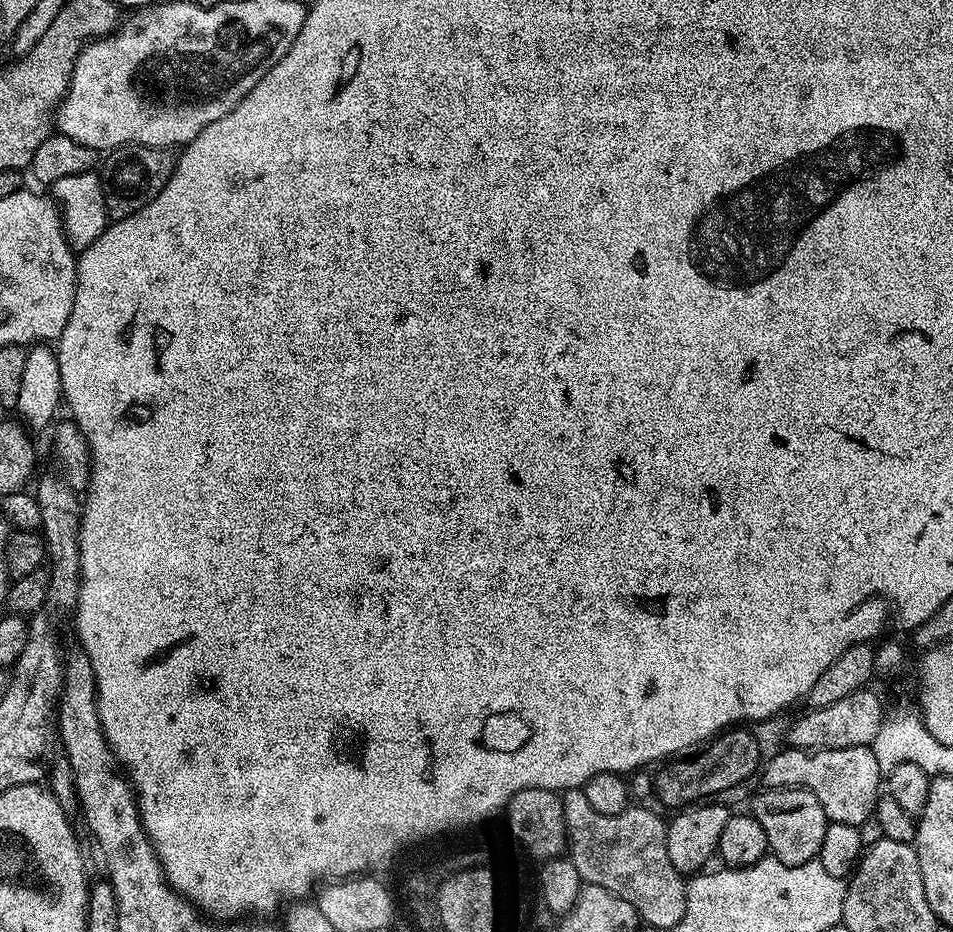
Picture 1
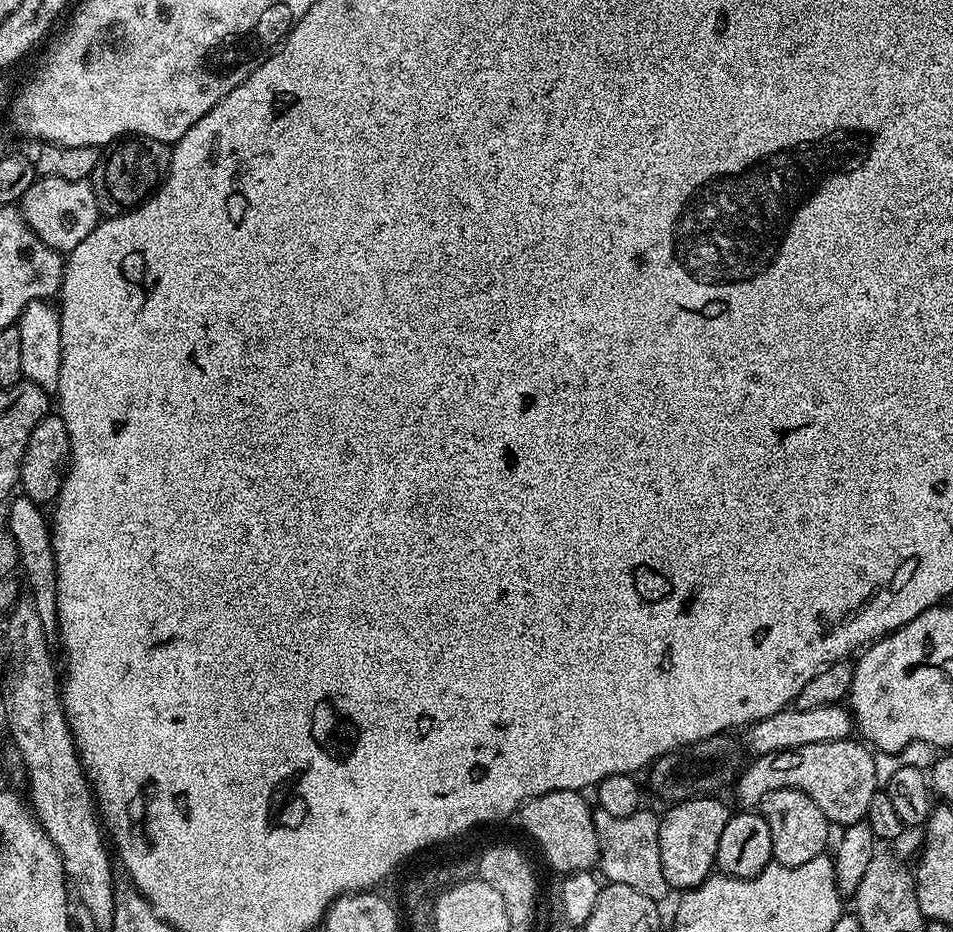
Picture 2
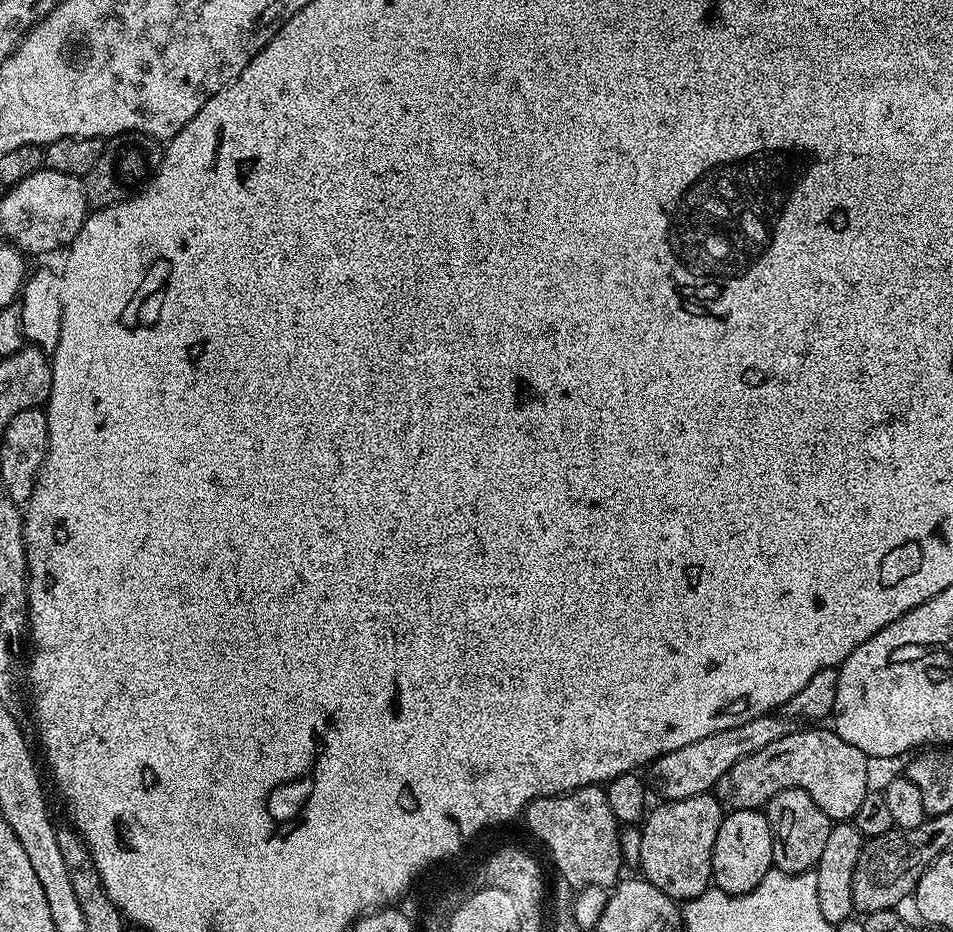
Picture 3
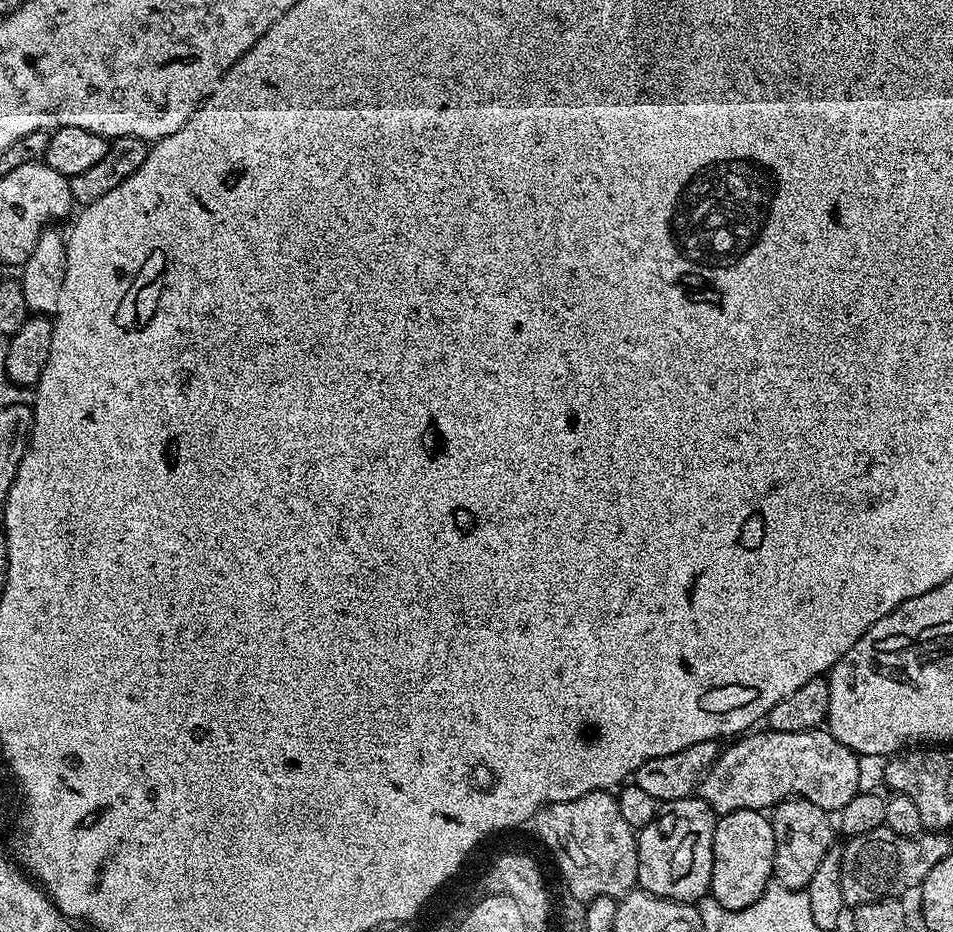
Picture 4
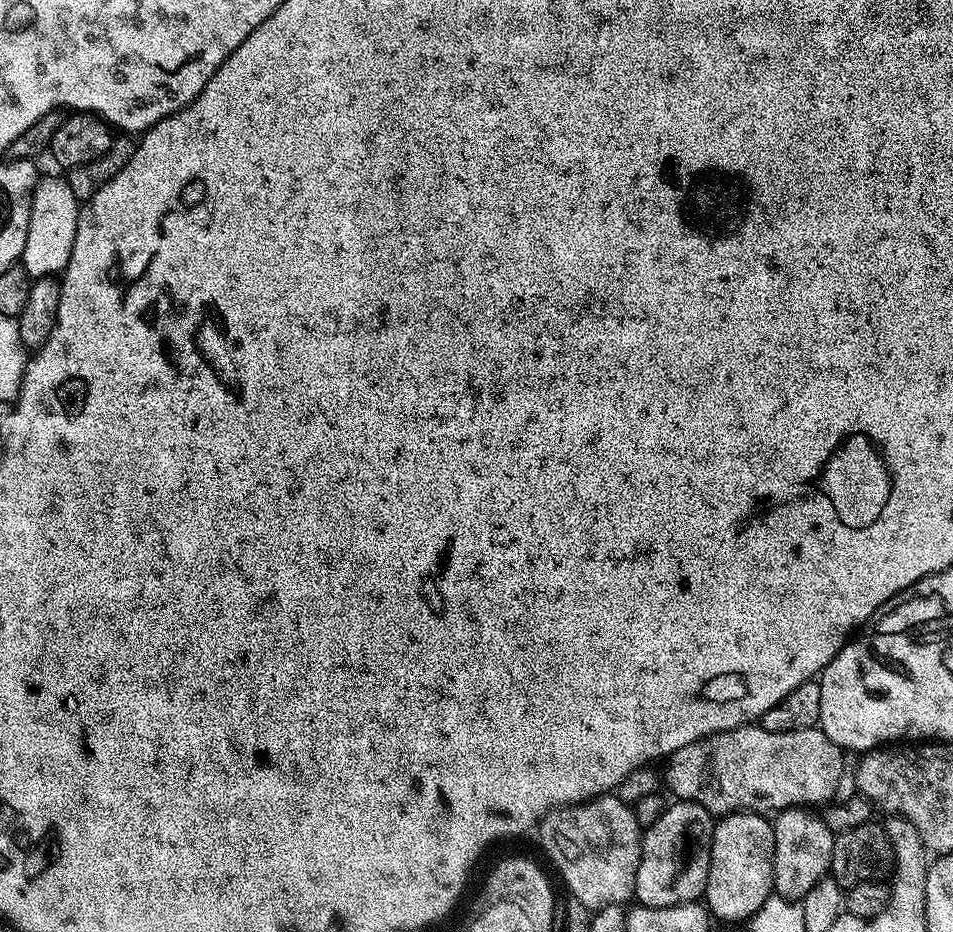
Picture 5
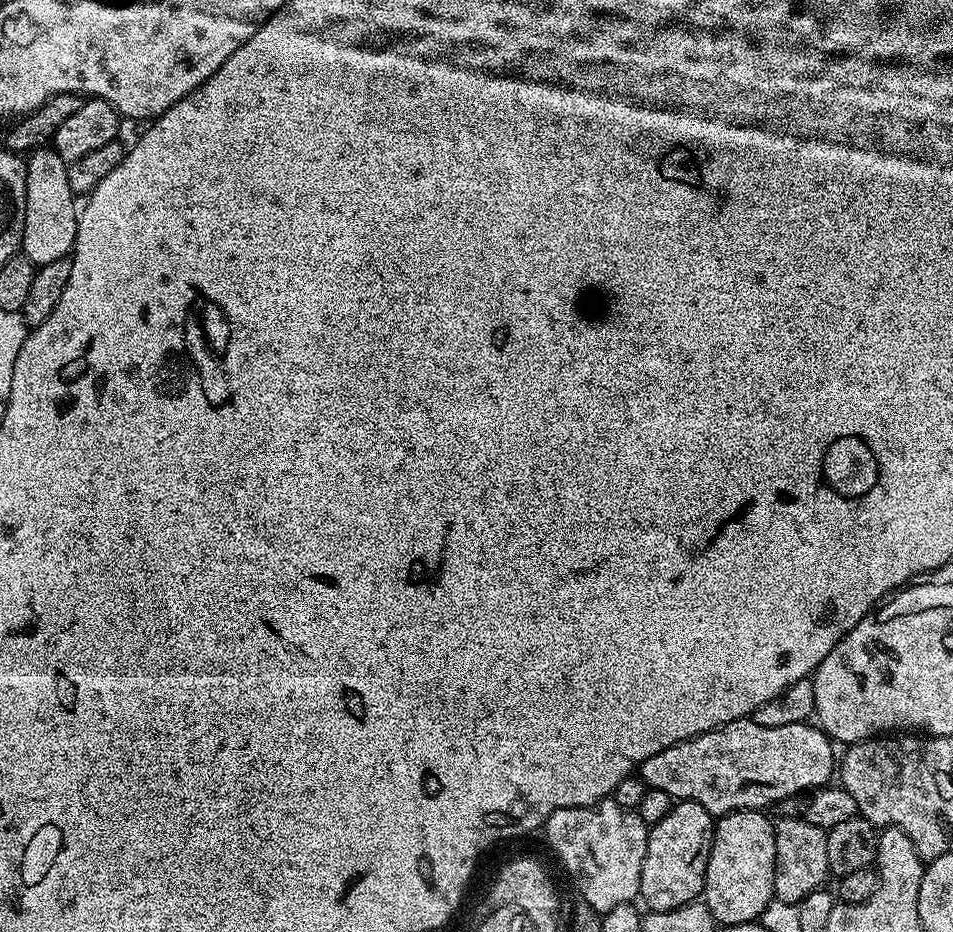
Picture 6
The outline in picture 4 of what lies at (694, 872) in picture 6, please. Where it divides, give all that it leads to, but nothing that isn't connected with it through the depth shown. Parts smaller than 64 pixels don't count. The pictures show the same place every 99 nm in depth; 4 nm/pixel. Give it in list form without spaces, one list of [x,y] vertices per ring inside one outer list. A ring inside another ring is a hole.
[[[695,795],[685,800],[667,801],[657,811],[654,822],[639,829],[636,838],[637,885],[645,892],[683,904],[696,904],[705,899],[712,886],[717,819],[717,813],[712,811],[711,806]]]

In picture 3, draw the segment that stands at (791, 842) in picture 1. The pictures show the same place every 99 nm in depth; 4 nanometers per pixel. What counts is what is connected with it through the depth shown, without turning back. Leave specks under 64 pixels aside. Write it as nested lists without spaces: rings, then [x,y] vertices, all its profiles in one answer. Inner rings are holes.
[[[782,790],[768,801],[766,815],[774,842],[774,868],[788,875],[802,875],[803,872],[813,871],[818,858],[822,858],[822,850],[826,850],[826,838],[830,838],[830,830],[834,823],[820,809],[818,802],[814,802],[814,798],[810,798],[806,790]]]

